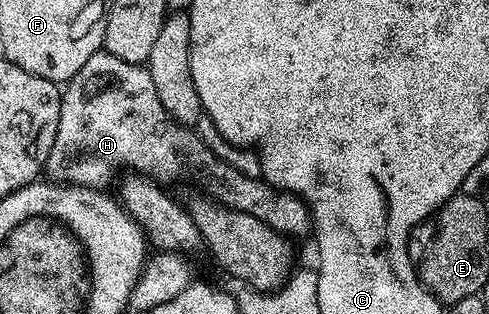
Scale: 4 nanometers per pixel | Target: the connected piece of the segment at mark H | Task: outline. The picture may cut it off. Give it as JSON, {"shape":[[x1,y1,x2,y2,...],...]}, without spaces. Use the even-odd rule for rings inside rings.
{"shape":[[101,49,98,53,94,53,94,57,90,57,90,61,86,61,86,65,82,65,82,69,78,69,78,73,74,73,74,77,68,80,66,86,63,88,60,97,60,116,58,117,58,133,54,137,54,145,50,145,50,153,48,160,44,162,43,170,46,172,47,178,57,185,67,185,69,187,77,188,91,188,91,189,108,189,112,183,112,178,119,173,123,167,132,167,133,172,151,177,155,182,161,185,169,185,168,183,188,183,191,179,196,179,200,175,200,187,205,196,209,199,215,199,216,202,234,209,238,213,250,213,250,217,258,217,258,221,262,221,266,225,270,225,270,229,274,229,279,234,285,237,293,237,292,235,309,234,310,231,310,216,308,213,308,206,305,205,303,199,297,195,291,195,289,191,280,191,276,187,272,187,264,180,263,177,257,177,255,174,247,175,244,171,239,171,232,163,227,163,220,155,215,155,210,148,204,147,204,143,195,135,191,126,175,123,171,117,164,111,162,101,158,101,158,92,154,89,154,81,150,81,150,73,147,66,131,63,130,61,122,61,122,57,114,57,110,52]]}

